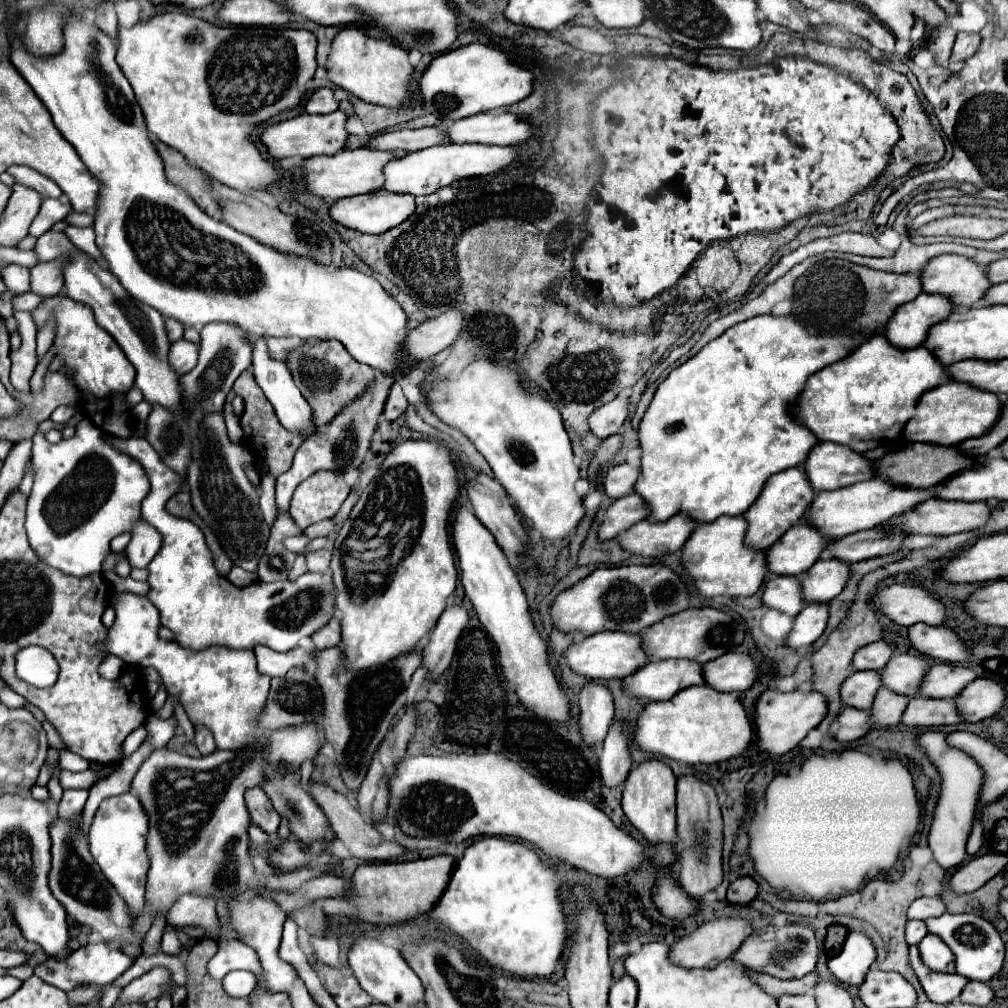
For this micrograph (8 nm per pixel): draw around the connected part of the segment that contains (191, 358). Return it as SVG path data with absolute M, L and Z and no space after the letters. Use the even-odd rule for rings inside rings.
M178 340L170 346L168 362L176 374L186 374L196 366L198 360L198 346L188 340Z

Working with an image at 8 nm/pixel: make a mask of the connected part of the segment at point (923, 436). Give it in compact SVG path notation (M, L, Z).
M944 382L936 388L926 390L916 406L912 408L912 416L904 426L904 438L908 442L926 442L926 444L944 444L954 446L968 438L978 438L992 428L992 424L1000 416L1002 402L992 392L976 390L962 382Z

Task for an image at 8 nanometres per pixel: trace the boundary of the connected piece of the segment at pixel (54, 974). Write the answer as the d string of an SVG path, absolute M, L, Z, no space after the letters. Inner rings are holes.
M88 942L82 948L74 950L66 960L50 958L48 962L38 964L34 968L34 974L38 978L42 978L44 982L56 986L56 988L60 988L64 992L70 992L70 990L74 990L78 986L106 986L106 984L114 982L130 966L132 966L132 958L126 956L120 948L112 948L106 942Z

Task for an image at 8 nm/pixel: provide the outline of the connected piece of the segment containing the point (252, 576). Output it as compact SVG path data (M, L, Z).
M234 566L232 572L228 574L228 580L230 580L235 586L246 587L255 581L258 581L258 577L256 572L246 572L244 568Z

